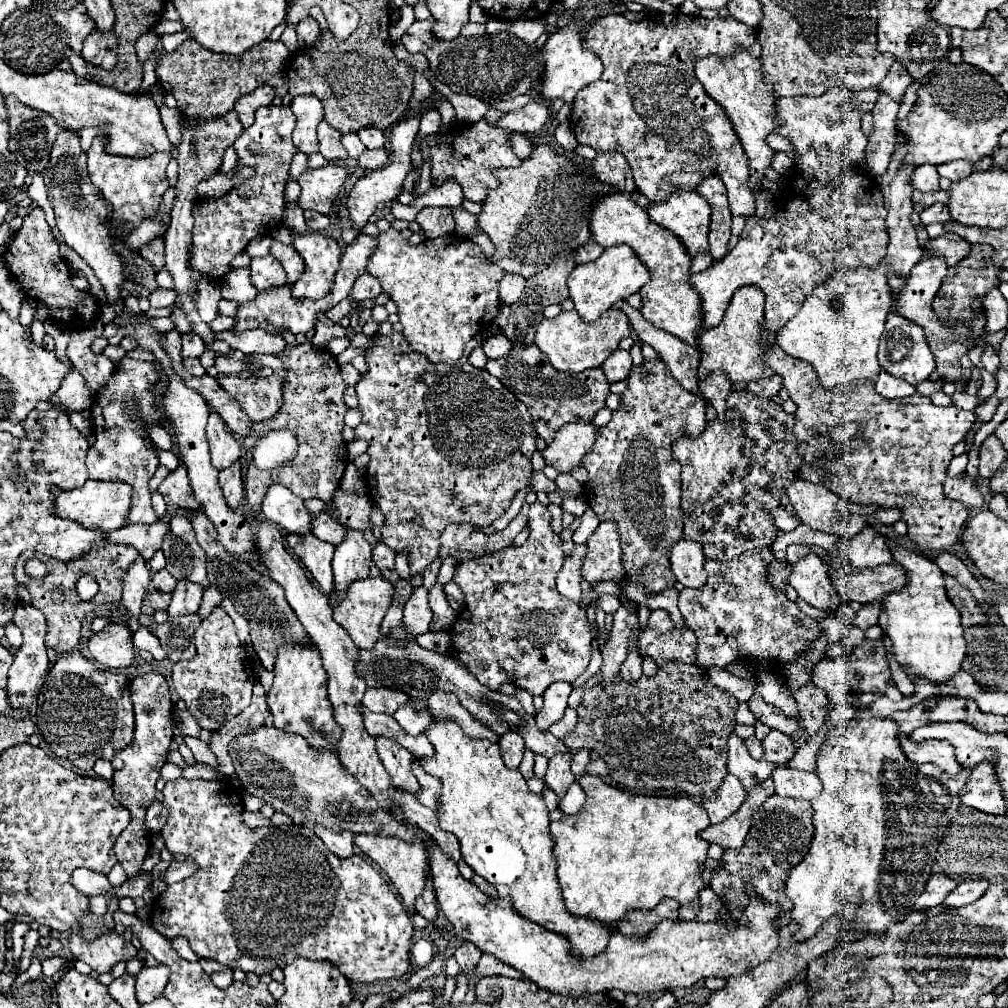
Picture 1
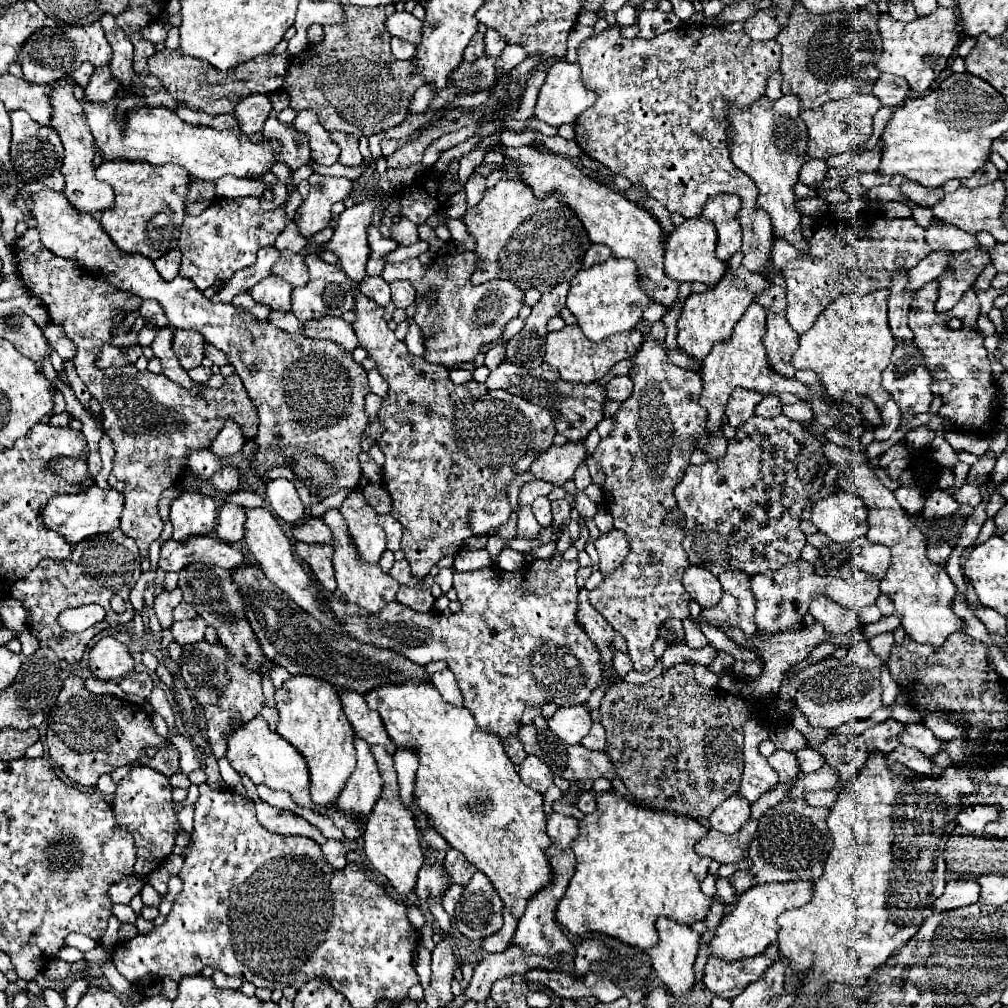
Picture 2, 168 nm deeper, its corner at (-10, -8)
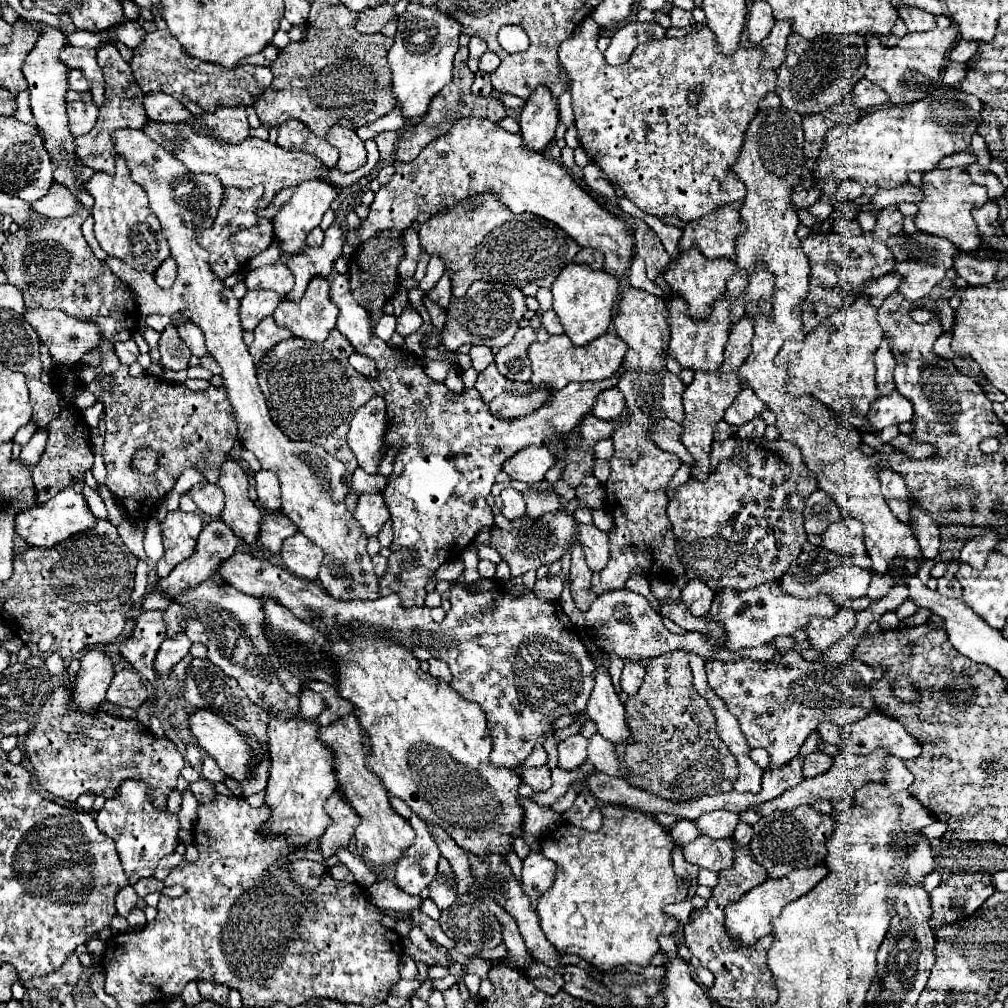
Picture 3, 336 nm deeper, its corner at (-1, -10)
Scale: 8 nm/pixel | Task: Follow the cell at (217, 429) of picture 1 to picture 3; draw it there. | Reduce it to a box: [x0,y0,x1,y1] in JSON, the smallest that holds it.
[189,483,225,517]

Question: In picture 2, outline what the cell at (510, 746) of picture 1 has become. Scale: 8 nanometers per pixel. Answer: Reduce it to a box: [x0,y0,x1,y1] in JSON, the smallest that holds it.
[518,755,554,793]

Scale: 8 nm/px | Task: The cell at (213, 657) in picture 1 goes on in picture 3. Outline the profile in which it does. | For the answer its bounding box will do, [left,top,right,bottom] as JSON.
[201,755,227,783]

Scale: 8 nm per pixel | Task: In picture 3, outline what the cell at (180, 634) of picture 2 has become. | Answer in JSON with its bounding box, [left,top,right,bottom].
[155,631,191,675]

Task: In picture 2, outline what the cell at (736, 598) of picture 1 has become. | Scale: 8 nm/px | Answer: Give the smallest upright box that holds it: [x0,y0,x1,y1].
[698,571,760,635]

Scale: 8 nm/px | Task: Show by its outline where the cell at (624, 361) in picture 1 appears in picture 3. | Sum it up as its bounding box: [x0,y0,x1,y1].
[593,387,625,421]

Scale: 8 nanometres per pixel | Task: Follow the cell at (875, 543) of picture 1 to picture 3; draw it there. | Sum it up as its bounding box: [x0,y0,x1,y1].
[781,547,871,607]

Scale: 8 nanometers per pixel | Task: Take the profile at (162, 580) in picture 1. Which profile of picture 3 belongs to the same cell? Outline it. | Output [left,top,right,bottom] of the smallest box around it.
[121,611,165,683]

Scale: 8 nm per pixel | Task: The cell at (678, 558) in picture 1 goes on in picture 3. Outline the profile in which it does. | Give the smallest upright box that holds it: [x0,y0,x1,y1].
[681,579,715,617]

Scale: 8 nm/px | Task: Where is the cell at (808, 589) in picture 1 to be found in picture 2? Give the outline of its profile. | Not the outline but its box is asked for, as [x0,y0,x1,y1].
[810,597,862,635]

